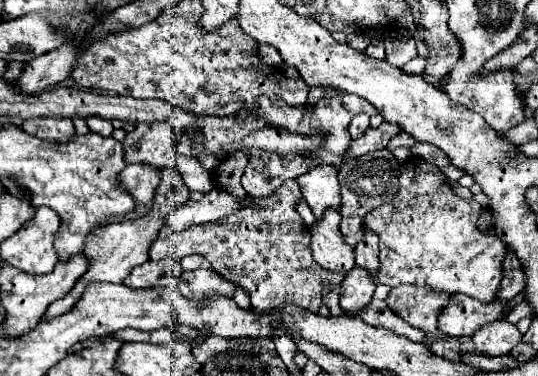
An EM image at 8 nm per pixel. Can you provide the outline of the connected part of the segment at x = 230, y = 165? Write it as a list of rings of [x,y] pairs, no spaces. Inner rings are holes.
[[[234,151],[220,159],[220,163],[210,171],[212,179],[220,183],[220,189],[226,189],[246,203],[244,209],[204,225],[192,225],[186,231],[172,231],[164,227],[158,239],[150,247],[150,259],[174,259],[180,261],[186,255],[200,253],[204,255],[212,269],[234,285],[250,293],[252,309],[258,313],[270,313],[282,309],[284,305],[296,305],[300,309],[318,313],[322,307],[322,285],[332,283],[340,285],[344,275],[334,271],[324,271],[314,263],[310,251],[310,231],[306,229],[302,217],[296,211],[296,201],[302,197],[296,181],[286,181],[270,199],[248,199],[246,191],[240,185],[240,177],[246,169],[248,155]]]

